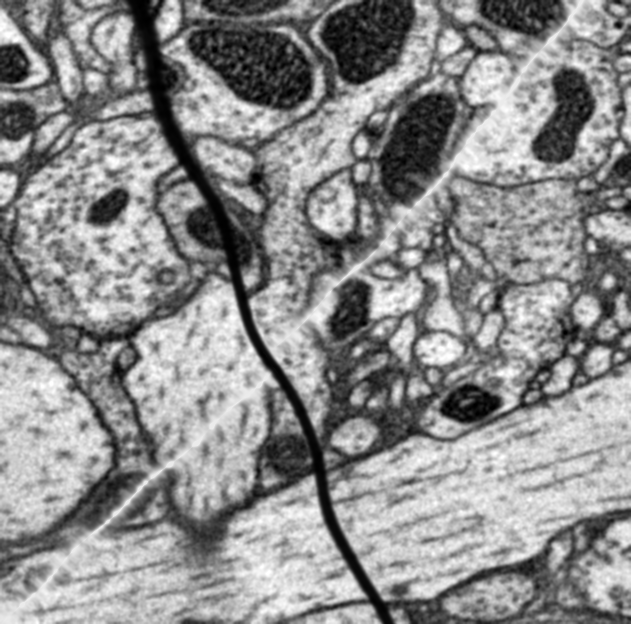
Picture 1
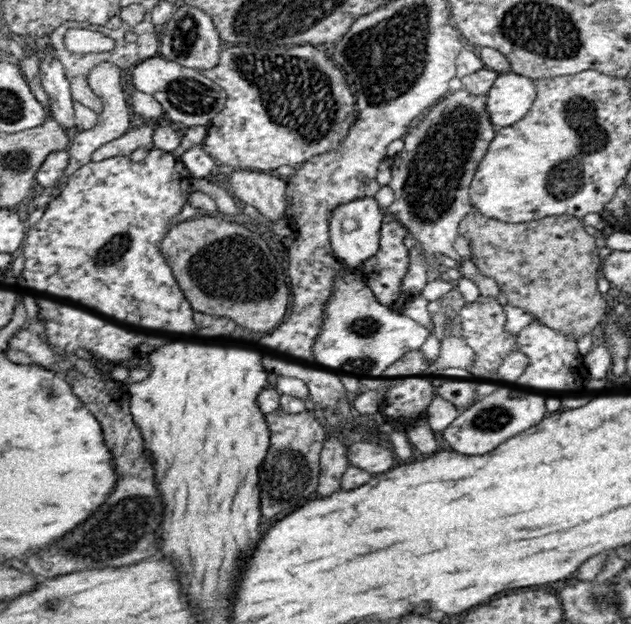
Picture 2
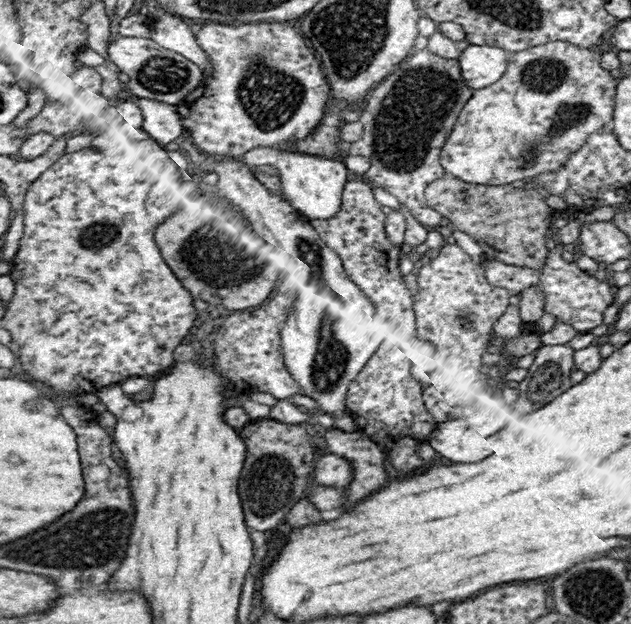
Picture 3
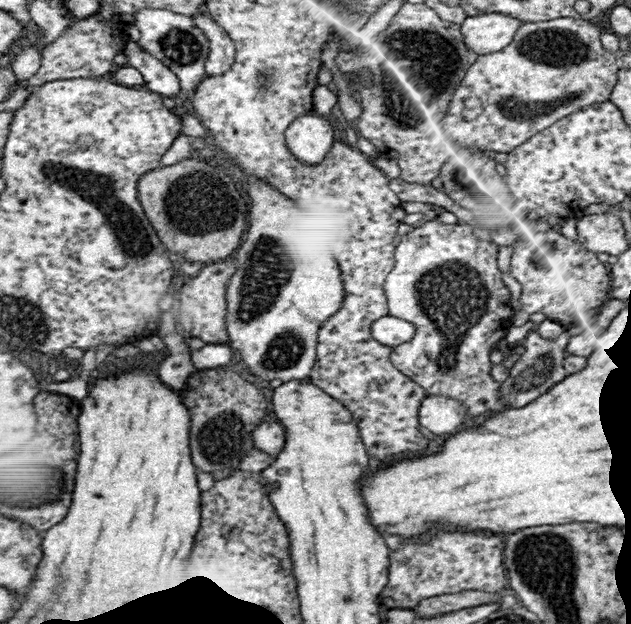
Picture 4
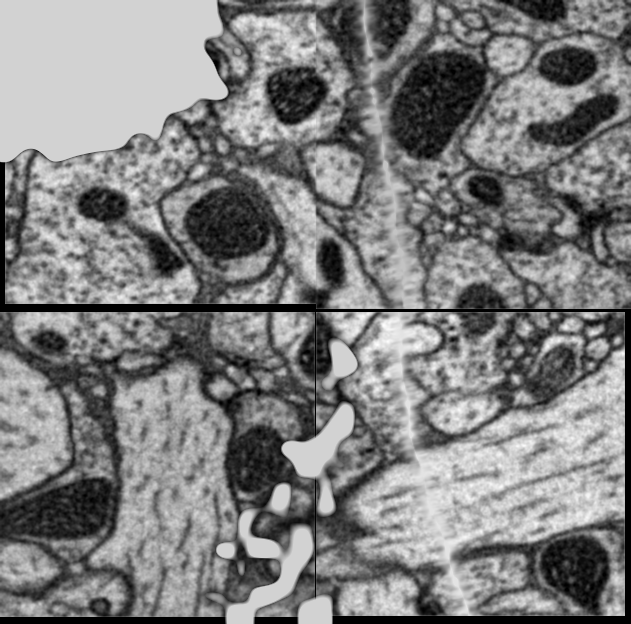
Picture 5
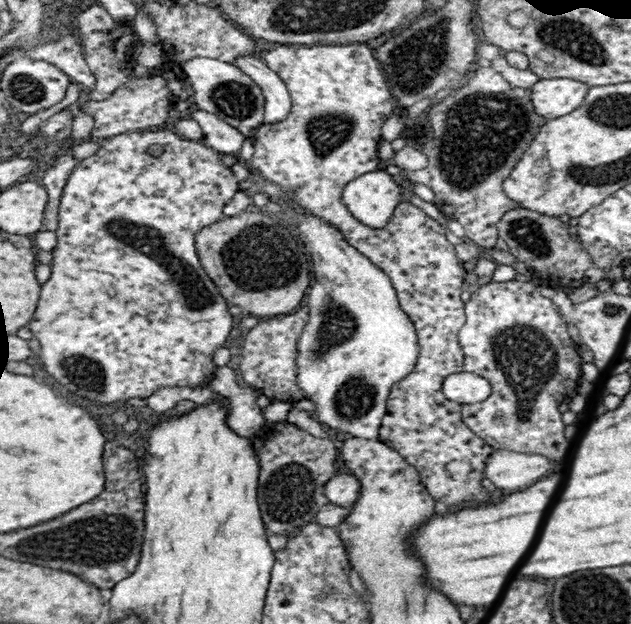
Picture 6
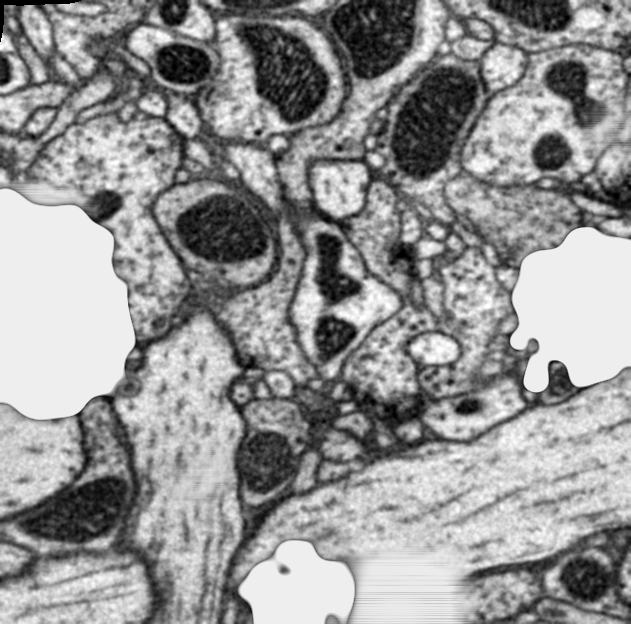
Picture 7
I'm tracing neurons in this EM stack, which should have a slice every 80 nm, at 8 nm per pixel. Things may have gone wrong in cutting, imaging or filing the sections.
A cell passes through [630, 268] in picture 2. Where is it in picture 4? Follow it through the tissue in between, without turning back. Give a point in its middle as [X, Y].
[603, 233]

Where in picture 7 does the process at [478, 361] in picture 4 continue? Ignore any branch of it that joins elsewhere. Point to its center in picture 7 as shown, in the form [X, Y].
[474, 304]

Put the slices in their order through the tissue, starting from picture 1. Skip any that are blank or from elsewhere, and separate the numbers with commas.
1, 2, 7, 3, 5, 6, 4

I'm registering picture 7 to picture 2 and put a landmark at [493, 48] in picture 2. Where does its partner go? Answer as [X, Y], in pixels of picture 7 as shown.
[482, 20]

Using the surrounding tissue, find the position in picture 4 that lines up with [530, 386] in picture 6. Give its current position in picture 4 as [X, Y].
[458, 327]

